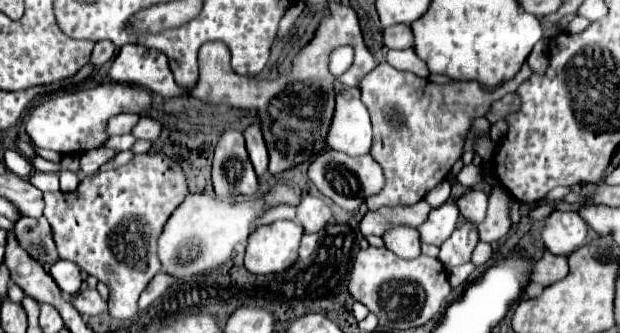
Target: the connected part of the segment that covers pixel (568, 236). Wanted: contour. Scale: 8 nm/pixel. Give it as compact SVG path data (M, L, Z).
M552 211L540 231L540 241L554 255L570 255L588 233L588 225L576 211Z

